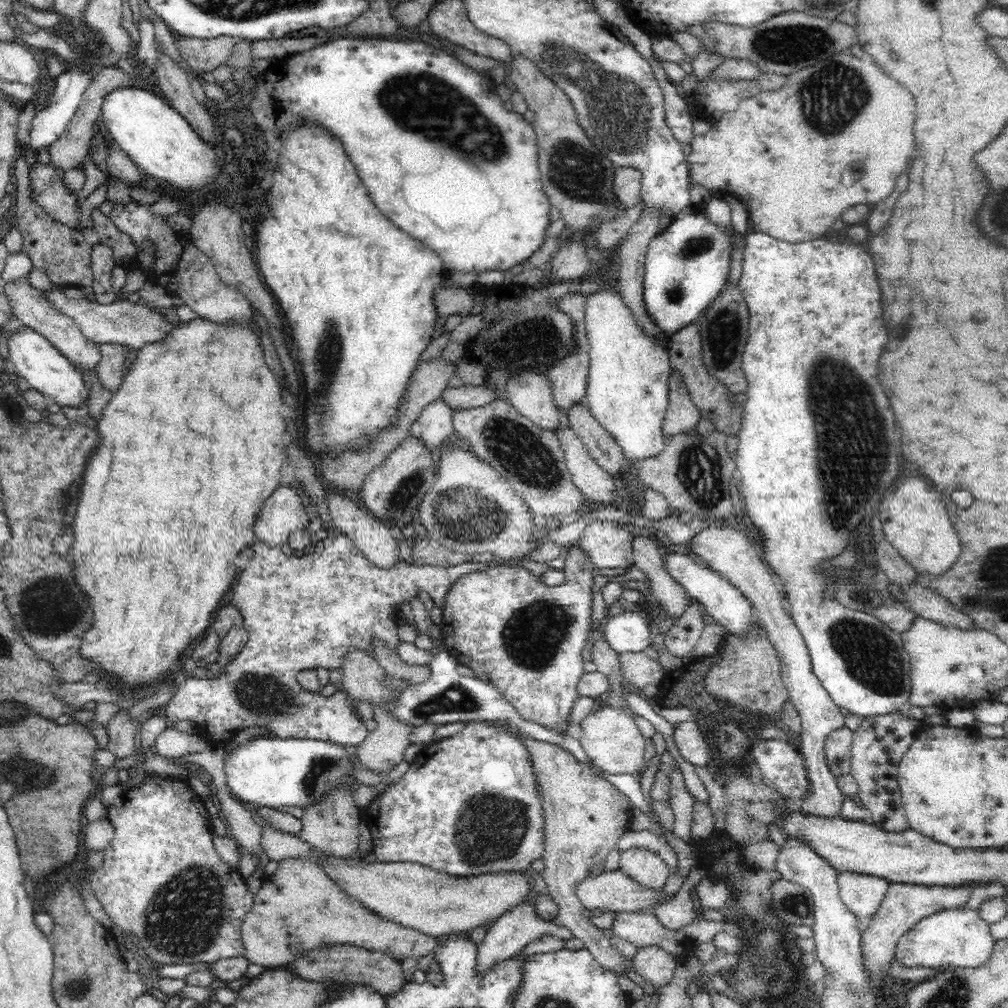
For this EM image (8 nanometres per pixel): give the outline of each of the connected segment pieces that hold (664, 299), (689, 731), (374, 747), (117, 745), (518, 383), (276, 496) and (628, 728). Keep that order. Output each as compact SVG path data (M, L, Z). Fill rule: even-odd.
M688 204L674 218L663 231L659 231L649 242L645 252L643 295L646 311L652 320L666 334L678 332L696 322L698 316L708 308L713 300L725 288L730 272L730 254L736 246L732 241L734 229L732 224L727 227L718 227L710 223L706 217L706 209Z
M686 720L674 724L674 742L684 760L699 767L705 767L711 760L716 759L708 734L702 733L696 721Z
M371 704L377 727L356 746L361 764L380 776L388 774L404 759L404 751L411 743L409 736L416 726L406 724L378 704Z
M122 708L105 726L109 734L107 749L113 752L117 759L127 758L140 751L136 748L137 724L138 719L131 718L126 709Z
M524 372L511 377L506 385L506 399L534 424L556 431L560 420L553 402L551 384L542 372Z
M280 485L274 490L257 515L253 527L255 539L271 548L281 548L292 532L308 526L308 514L295 491L295 485Z
M606 706L589 714L581 722L579 743L592 760L592 765L604 773L622 775L640 771L645 766L644 744L646 739L630 717L628 711Z

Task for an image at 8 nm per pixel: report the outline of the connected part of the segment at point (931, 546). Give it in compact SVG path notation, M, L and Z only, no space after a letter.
M908 478L896 492L888 492L880 502L883 534L900 557L915 570L919 579L935 578L950 569L962 554L962 546L938 492L924 480Z

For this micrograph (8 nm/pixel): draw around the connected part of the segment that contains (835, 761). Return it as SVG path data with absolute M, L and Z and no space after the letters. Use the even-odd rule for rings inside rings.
M845 725L824 738L824 755L828 769L838 778L851 773L851 744L853 731Z

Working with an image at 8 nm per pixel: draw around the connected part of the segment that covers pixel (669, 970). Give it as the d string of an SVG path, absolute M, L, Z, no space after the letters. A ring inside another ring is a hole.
M658 946L641 948L632 957L636 973L656 988L667 986L673 980L676 962L676 957Z

